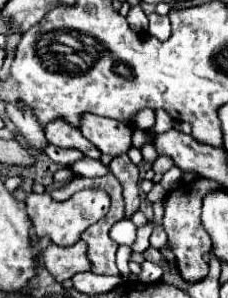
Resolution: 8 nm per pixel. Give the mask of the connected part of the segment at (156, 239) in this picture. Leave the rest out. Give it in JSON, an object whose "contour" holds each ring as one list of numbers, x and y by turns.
{"contour":[[162,200,160,202,156,202,154,204,154,212,156,212,156,216,154,216,154,232,152,232,152,236,150,236,150,244,154,246,154,248,162,248,164,244,166,244,166,232,162,230,162,226,160,226,160,220,162,220]]}

